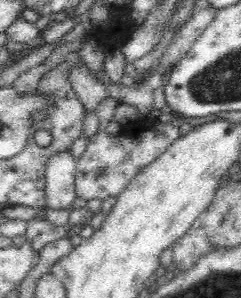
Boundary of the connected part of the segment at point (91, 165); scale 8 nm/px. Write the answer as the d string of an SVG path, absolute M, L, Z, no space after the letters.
M106 98L100 99L95 108L96 116L100 118L100 126L88 139L86 148L80 154L75 164L76 198L84 201L106 200L117 198L144 168L156 160L168 145L180 136L178 123L175 121L162 123L157 119L144 119L143 121L129 121L124 124L124 129L117 135L104 132L106 120L102 116L106 112Z

